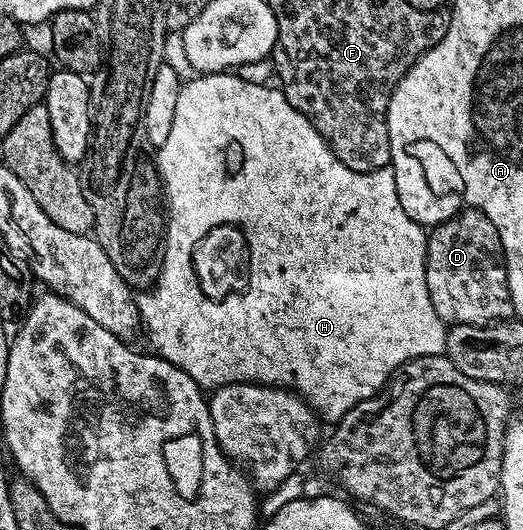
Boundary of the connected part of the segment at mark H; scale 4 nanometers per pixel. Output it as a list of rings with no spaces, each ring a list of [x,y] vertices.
[[[188,79],[181,84],[180,105],[176,104],[174,110],[170,136],[166,143],[158,146],[154,157],[166,194],[167,221],[160,275],[156,278],[160,284],[160,337],[152,333],[146,345],[155,356],[186,371],[201,390],[220,389],[236,381],[275,385],[303,397],[317,418],[325,417],[329,423],[335,423],[344,418],[346,411],[379,393],[393,373],[410,359],[438,357],[444,353],[446,326],[438,319],[426,287],[428,233],[425,226],[402,211],[391,168],[369,173],[350,171],[350,167],[334,155],[310,119],[288,102],[283,89],[272,89],[268,83],[256,89],[259,82],[252,79],[248,85],[194,85]]]

